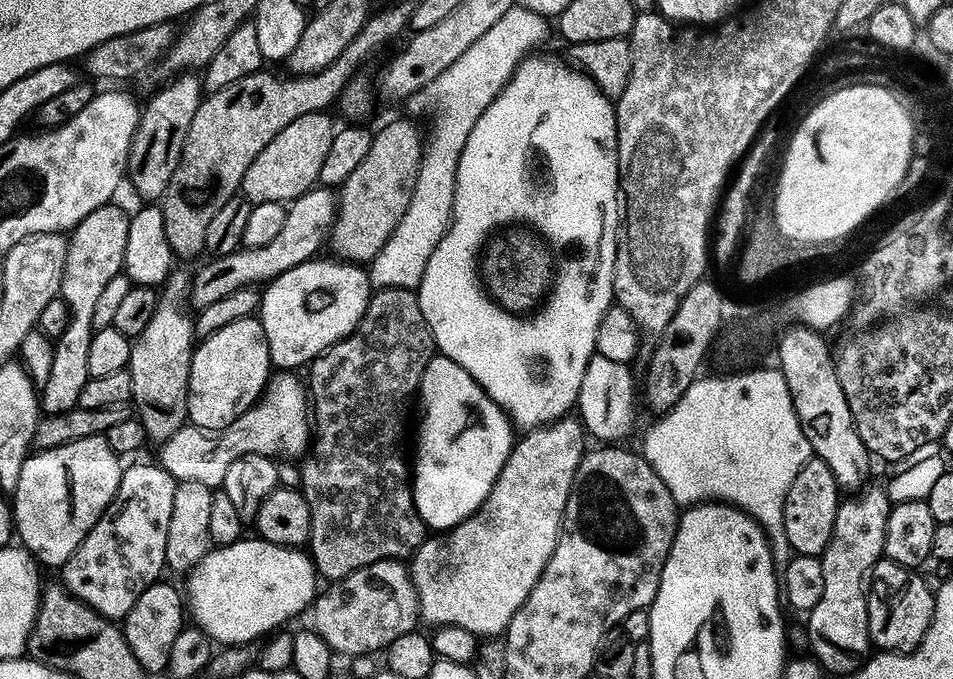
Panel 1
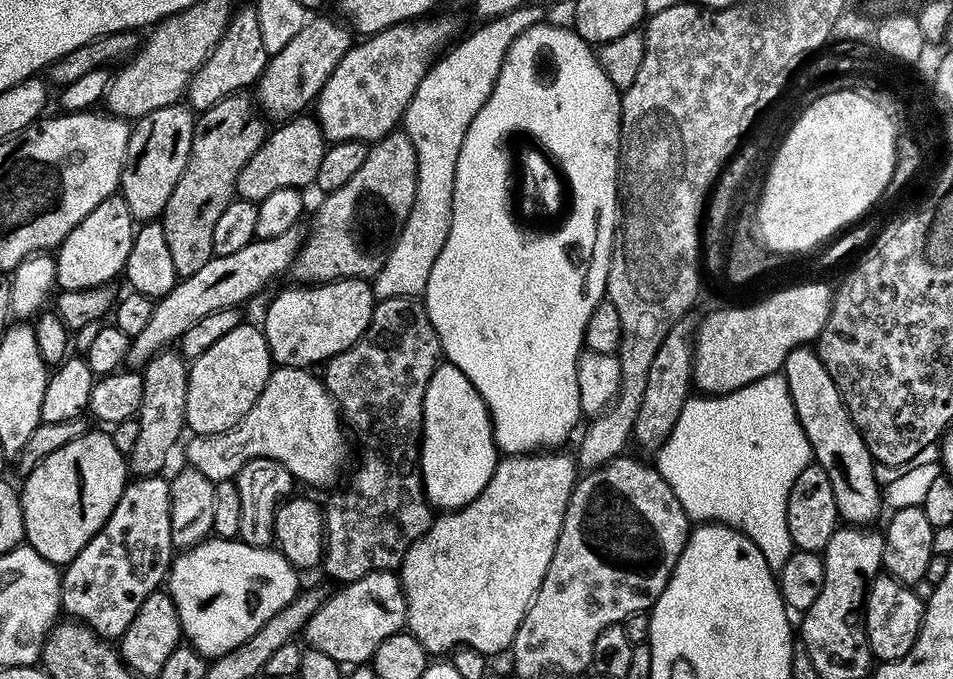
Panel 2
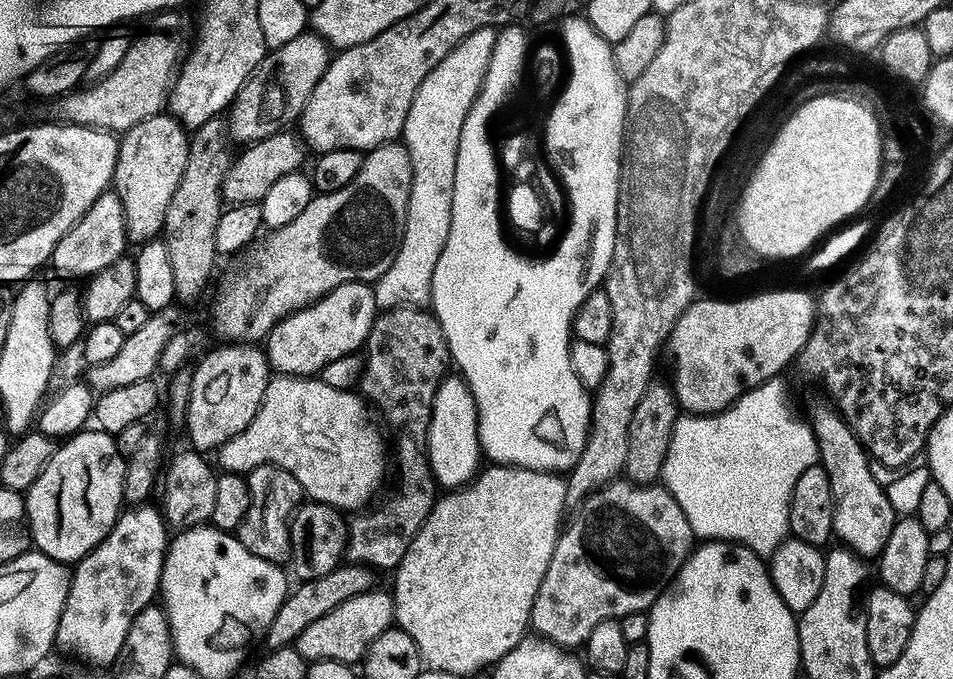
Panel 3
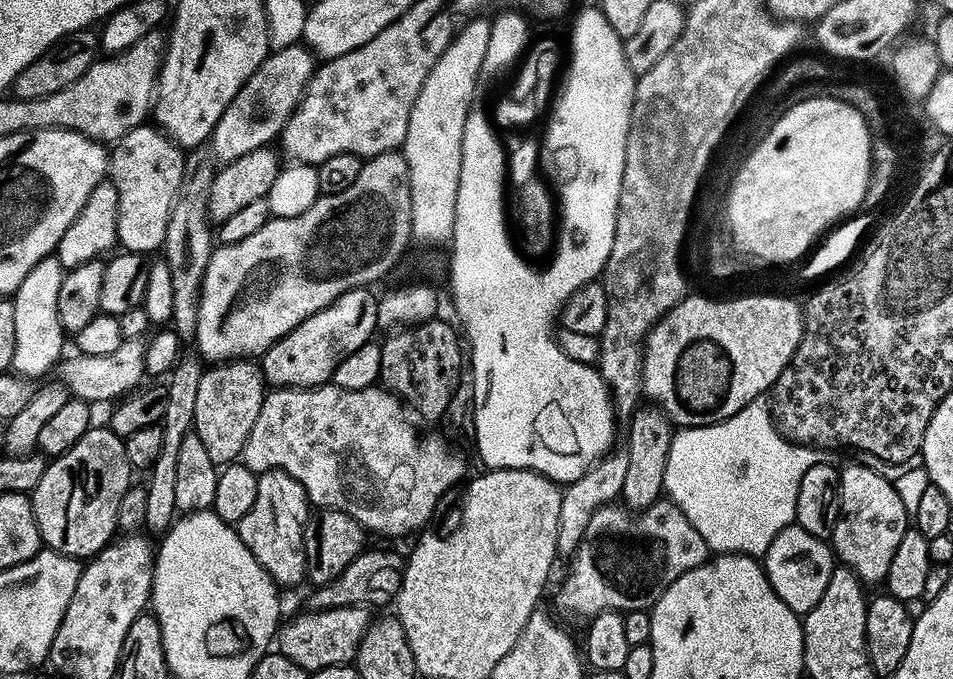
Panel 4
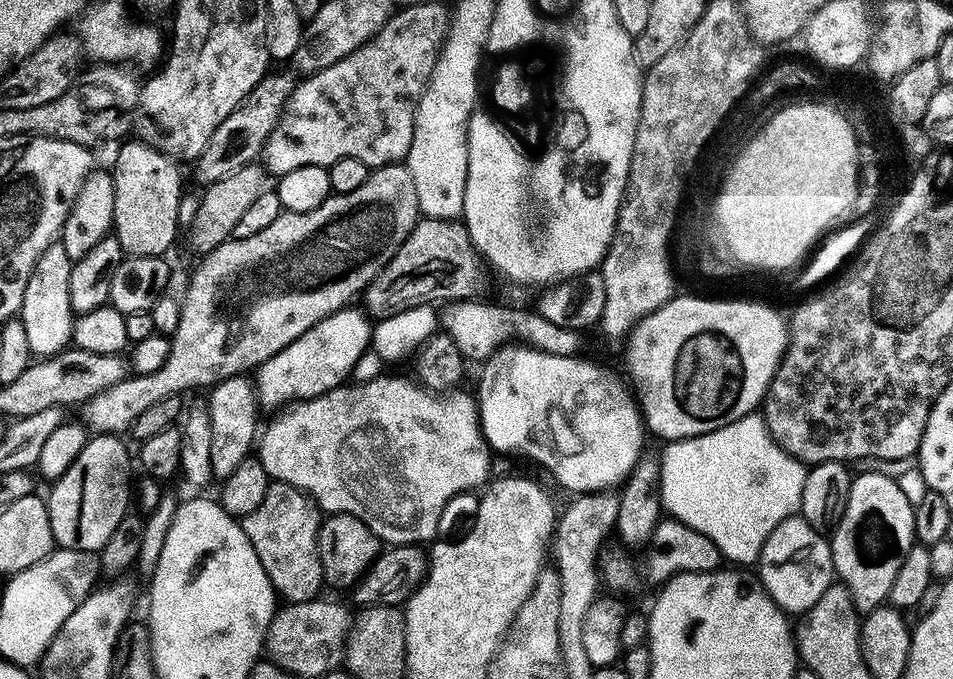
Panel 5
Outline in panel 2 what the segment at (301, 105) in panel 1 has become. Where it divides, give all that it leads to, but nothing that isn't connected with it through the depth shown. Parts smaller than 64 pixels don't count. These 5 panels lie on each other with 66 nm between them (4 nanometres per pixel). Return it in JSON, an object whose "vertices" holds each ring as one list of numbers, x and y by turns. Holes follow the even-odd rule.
{"vertices":[[244,90,214,102,214,106,210,106,196,116,196,129,186,162,186,170,182,170,182,178,178,178,178,186,174,186,174,194,170,194,170,202,166,202,164,212,158,221,166,234,166,247,170,249,170,259,174,262,177,277,183,278,194,274,197,270,202,270,206,262,212,260,214,226,218,223,222,210,226,210,226,206,230,206,230,202,236,196,236,182,238,174,242,172,242,166,250,162,250,158,258,150,258,146,262,146,269,131,269,125,262,119,253,97]]}

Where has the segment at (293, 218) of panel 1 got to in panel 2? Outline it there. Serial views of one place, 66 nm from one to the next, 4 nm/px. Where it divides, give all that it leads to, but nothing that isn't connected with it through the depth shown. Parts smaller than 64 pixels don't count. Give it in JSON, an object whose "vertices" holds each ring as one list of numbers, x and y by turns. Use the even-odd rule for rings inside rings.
{"vertices":[[294,227,286,230,286,234,278,234,274,238,251,240,235,254,213,256,210,262,206,262,206,266,202,266,202,270,183,277,173,286,170,294,159,297,153,303,150,322,143,328,142,334,131,337,127,363,133,369,143,369,150,358,154,358,167,346,175,345,180,336,186,334,186,330,190,330,194,322,206,318,206,314,244,306,251,296,256,295,296,259,296,253,302,243,300,231,299,227]]}

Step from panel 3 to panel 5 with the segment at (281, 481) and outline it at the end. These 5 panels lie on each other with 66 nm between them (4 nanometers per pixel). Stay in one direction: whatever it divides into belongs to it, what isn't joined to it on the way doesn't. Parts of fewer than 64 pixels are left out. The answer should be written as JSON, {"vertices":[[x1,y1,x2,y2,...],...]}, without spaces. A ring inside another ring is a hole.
{"vertices":[[269,483,266,498,262,498,258,510,250,510,250,514,242,517,242,523,246,538,250,538,250,546,254,546,254,554,258,554,258,562,262,562,262,570,266,570,277,597,297,604,321,595,320,588,325,587,318,550,322,512,305,493,292,484]]}

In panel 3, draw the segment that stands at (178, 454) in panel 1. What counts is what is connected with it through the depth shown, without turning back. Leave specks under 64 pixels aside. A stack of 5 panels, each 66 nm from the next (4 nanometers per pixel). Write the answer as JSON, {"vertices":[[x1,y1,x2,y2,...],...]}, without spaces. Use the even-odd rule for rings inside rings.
{"vertices":[[273,375,258,406,258,414,254,414,250,426,234,434,234,438,218,449,215,463,225,472,241,474,252,472,263,464,282,466,298,478,303,495,315,503,341,510,360,510,373,503,372,495,379,490,380,479,384,476,384,436,372,425,373,413,369,405,355,391,335,388,320,379,324,378]]}

